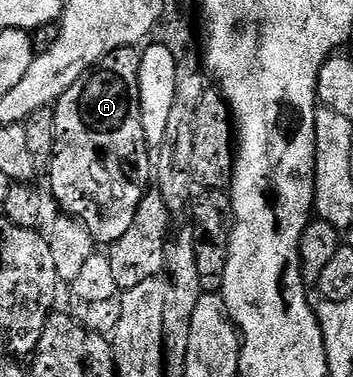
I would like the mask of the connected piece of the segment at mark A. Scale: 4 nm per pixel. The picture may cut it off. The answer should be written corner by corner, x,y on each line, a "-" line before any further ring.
135,46
114,49
114,53
102,57
102,61
98,61
82,78
78,81
74,81
74,85
70,85
70,89
66,89
66,93
62,93
62,97
56,100
54,104
56,148
54,151
54,162
50,167
50,172
52,171
52,195
56,198
57,205
60,206
59,210
73,219
79,219
80,222
87,227
92,238
100,245
116,243
122,237
122,233
126,233
126,229
130,229
130,225
134,225
134,213
138,213
140,202
144,200
144,196
150,187
150,180
154,175
154,159
150,154
148,142
144,140
142,121
140,120
140,90
138,89
139,68
140,51
137,50

